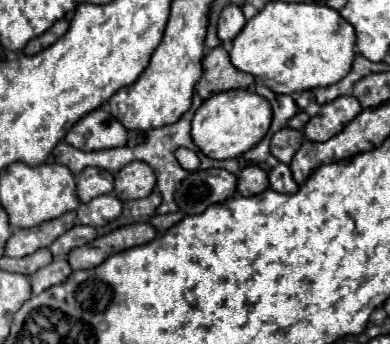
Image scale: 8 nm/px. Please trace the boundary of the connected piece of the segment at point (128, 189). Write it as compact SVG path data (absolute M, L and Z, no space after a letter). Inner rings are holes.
M144 161L128 163L116 177L114 195L122 201L148 197L156 187L156 175Z

